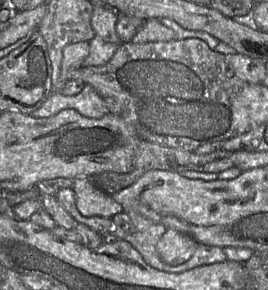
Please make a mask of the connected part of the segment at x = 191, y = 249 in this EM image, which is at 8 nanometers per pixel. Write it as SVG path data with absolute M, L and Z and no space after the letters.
M168 228L157 243L157 252L167 264L179 265L194 254L197 245L192 236Z

